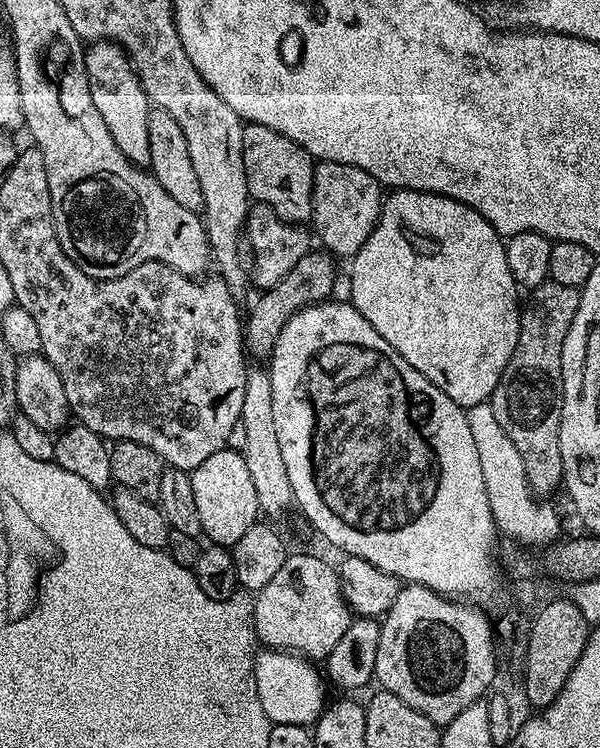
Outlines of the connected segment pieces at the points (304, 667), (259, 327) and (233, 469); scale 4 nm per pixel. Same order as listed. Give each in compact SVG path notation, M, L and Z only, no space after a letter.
M260 650L252 673L258 686L258 702L272 724L315 725L326 707L326 680L313 661L287 650Z
M309 251L308 255L298 262L298 266L294 266L294 270L290 270L290 274L286 274L286 278L278 282L278 286L263 289L259 293L260 297L253 302L252 309L246 312L244 347L253 361L271 361L272 351L278 342L278 334L282 326L286 326L288 319L298 309L309 308L311 304L327 301L331 297L328 295L331 294L332 287L336 284L336 268L332 265L333 257L323 251L320 252Z
M225 446L219 452L210 454L202 466L192 469L194 486L194 508L198 510L198 522L202 522L202 533L209 536L216 546L231 546L258 523L261 515L258 506L258 494L254 494L254 481L250 478L250 469L246 467L243 452L233 452Z

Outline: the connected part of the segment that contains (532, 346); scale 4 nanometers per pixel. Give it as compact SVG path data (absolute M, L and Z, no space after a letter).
M548 280L531 289L532 296L523 301L518 330L518 346L514 346L514 354L510 362L506 362L506 370L502 370L502 378L492 392L491 406L494 418L498 418L498 426L506 430L506 438L514 442L514 450L522 458L524 478L528 483L531 495L537 498L548 498L555 488L561 487L564 479L562 470L562 446L560 445L560 415L562 414L562 398L564 392L560 388L560 363L562 362L562 342L570 330L570 322L574 322L574 314L578 310L580 289L562 286L558 282Z

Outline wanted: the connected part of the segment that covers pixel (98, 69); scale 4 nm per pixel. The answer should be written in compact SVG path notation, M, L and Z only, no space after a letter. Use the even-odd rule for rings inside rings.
M98 40L87 45L84 53L86 78L90 82L90 98L94 98L94 107L102 114L110 138L118 145L118 150L126 154L131 164L147 169L150 165L150 114L153 105L146 90L134 70L131 60L118 44L110 40Z

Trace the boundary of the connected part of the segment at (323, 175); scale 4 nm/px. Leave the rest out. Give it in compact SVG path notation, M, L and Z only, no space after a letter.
M321 160L314 167L312 187L312 219L316 232L333 257L351 258L370 238L380 217L382 185L366 170L358 166L346 166L342 162Z

